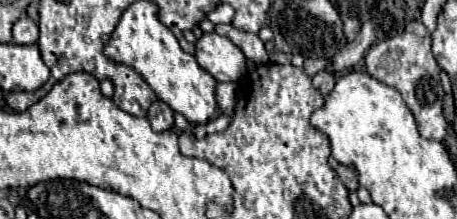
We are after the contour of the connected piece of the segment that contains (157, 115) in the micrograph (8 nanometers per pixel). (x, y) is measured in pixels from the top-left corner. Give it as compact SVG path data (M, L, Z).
M154 101L148 109L148 121L154 131L168 131L174 125L172 109L164 101Z

